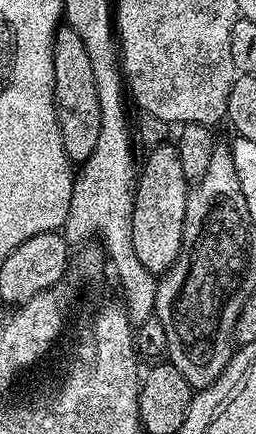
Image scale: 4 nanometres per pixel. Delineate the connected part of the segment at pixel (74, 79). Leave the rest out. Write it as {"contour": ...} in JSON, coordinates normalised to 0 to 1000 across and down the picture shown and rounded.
{"contour":[[[262,53],[219,69],[219,104],[203,113],[211,136],[211,247],[227,293],[242,311],[242,339],[270,371],[320,376],[367,357],[383,329],[383,302],[398,302],[398,247],[383,247],[383,200],[367,200],[367,164],[336,129],[320,90]]]}

